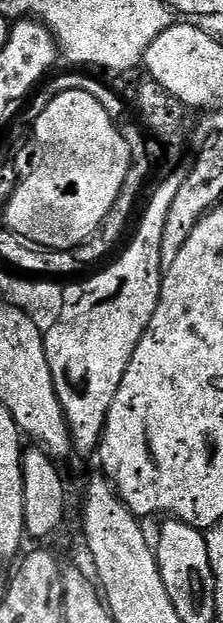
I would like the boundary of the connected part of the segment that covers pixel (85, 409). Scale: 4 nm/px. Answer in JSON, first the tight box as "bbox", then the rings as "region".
{"bbox":[44,171,185,457],"region":[[[185,171],[174,172],[151,194],[130,245],[117,253],[118,260],[111,259],[103,272],[79,284],[67,283],[63,287],[63,309],[54,327],[44,333],[48,370],[52,370],[56,398],[60,398],[66,424],[70,427],[73,451],[82,456],[93,457],[97,453],[108,422],[108,410],[112,410],[112,398],[116,398],[128,362],[132,362],[132,354],[136,354],[136,346],[140,338],[144,338],[152,314],[156,314],[164,275],[160,241],[164,239],[168,209],[180,186],[184,186],[185,177]]]}

